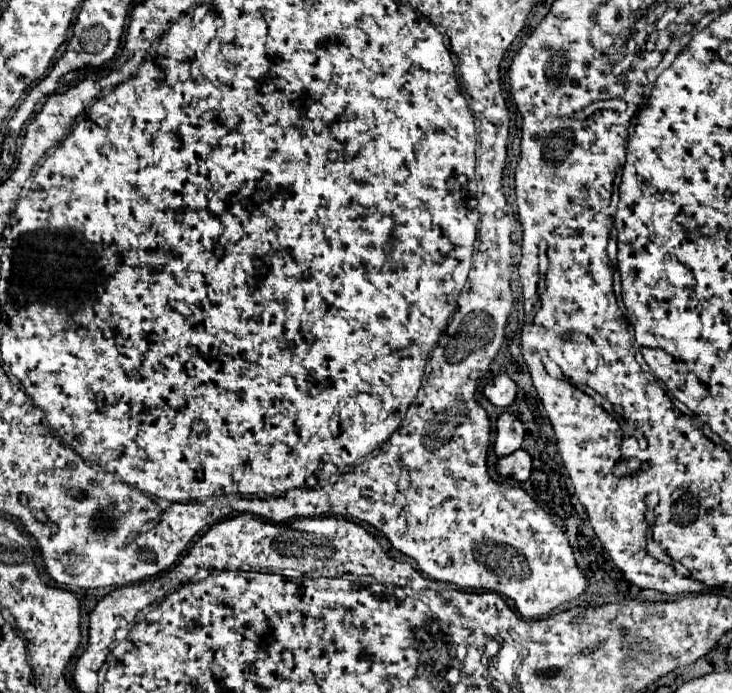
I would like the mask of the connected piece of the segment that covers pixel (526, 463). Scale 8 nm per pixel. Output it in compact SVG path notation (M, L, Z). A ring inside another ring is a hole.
M517 449L507 457L497 461L497 471L503 477L513 477L517 481L527 481L531 475L531 455L525 449Z

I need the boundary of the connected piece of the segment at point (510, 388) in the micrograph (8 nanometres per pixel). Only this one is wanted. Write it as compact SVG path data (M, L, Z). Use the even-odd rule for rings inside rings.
M497 375L485 385L483 393L493 405L507 407L513 403L513 399L517 395L517 385L509 375Z

